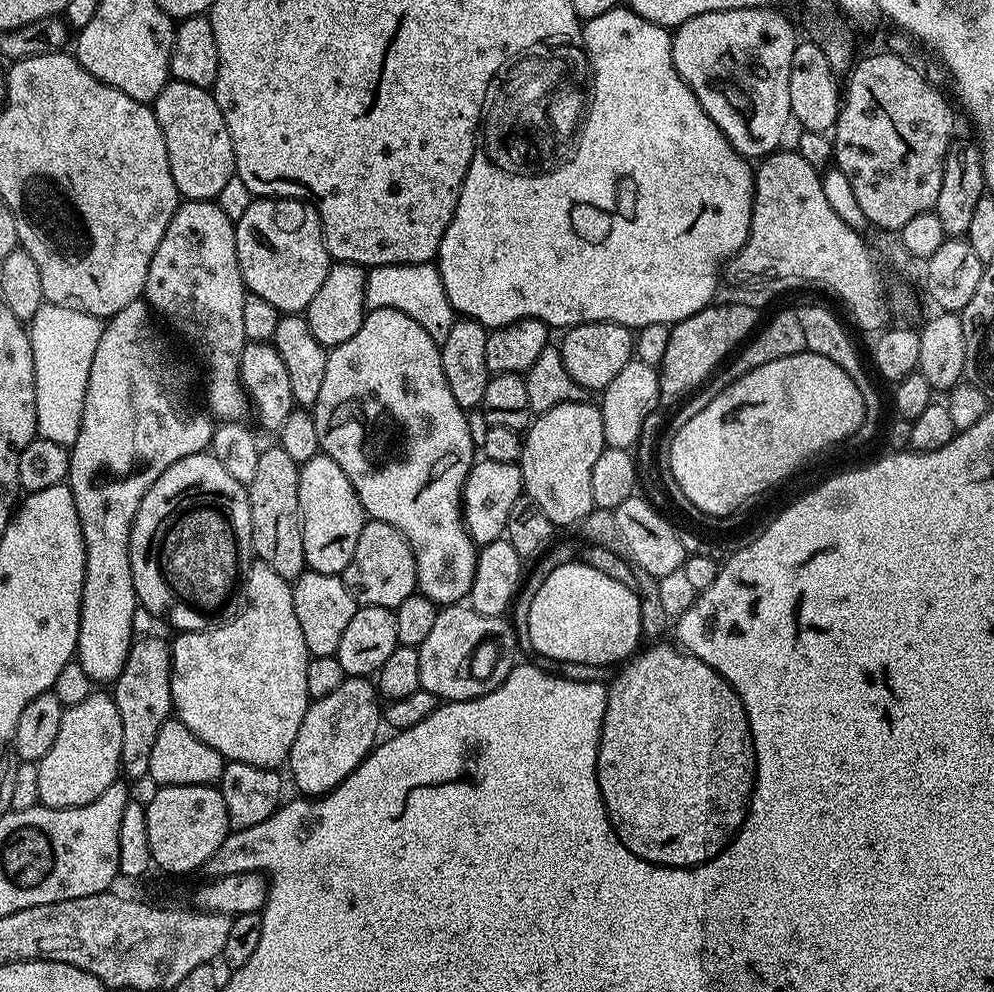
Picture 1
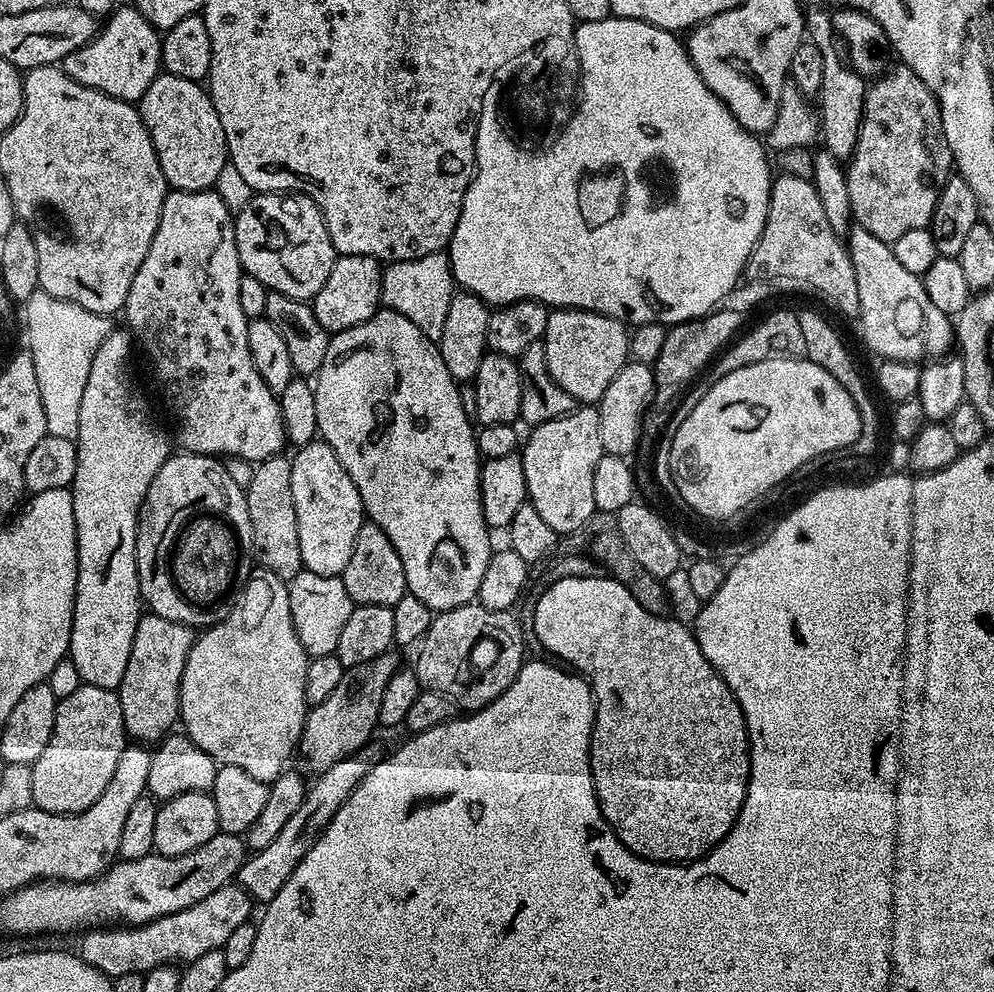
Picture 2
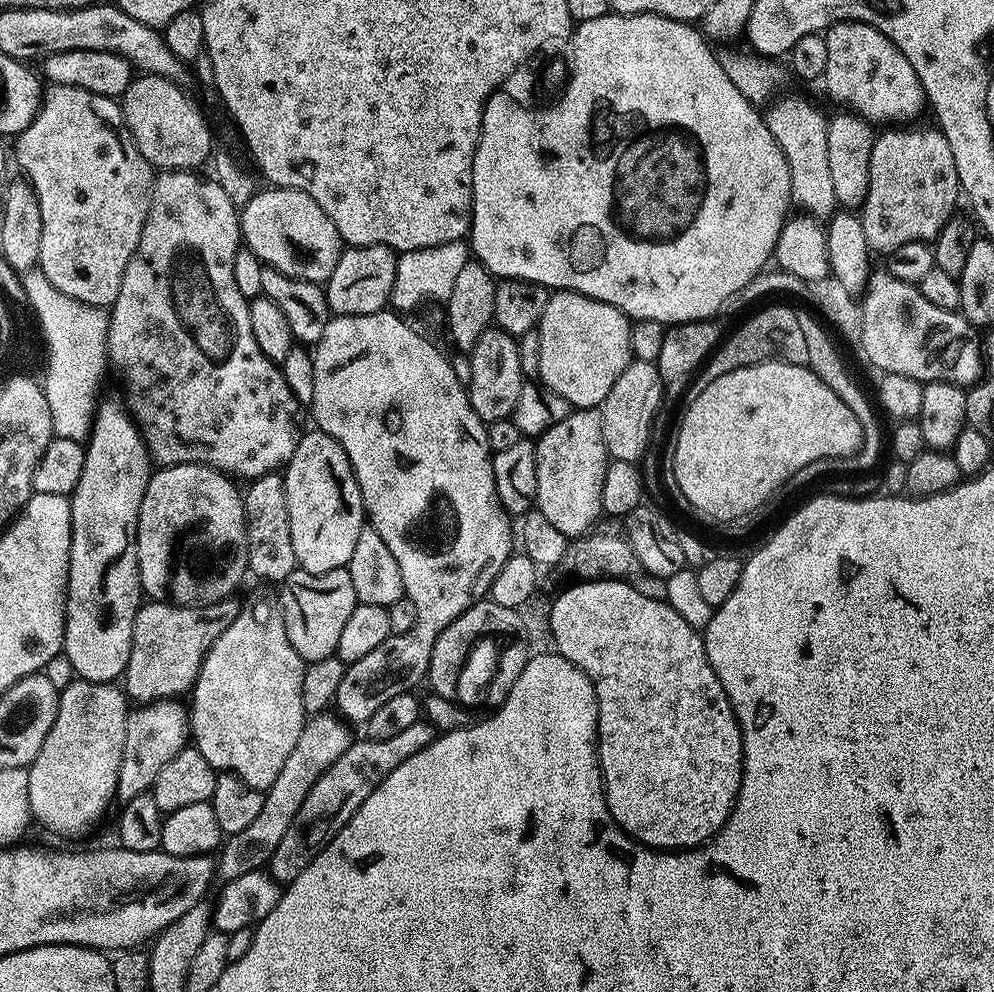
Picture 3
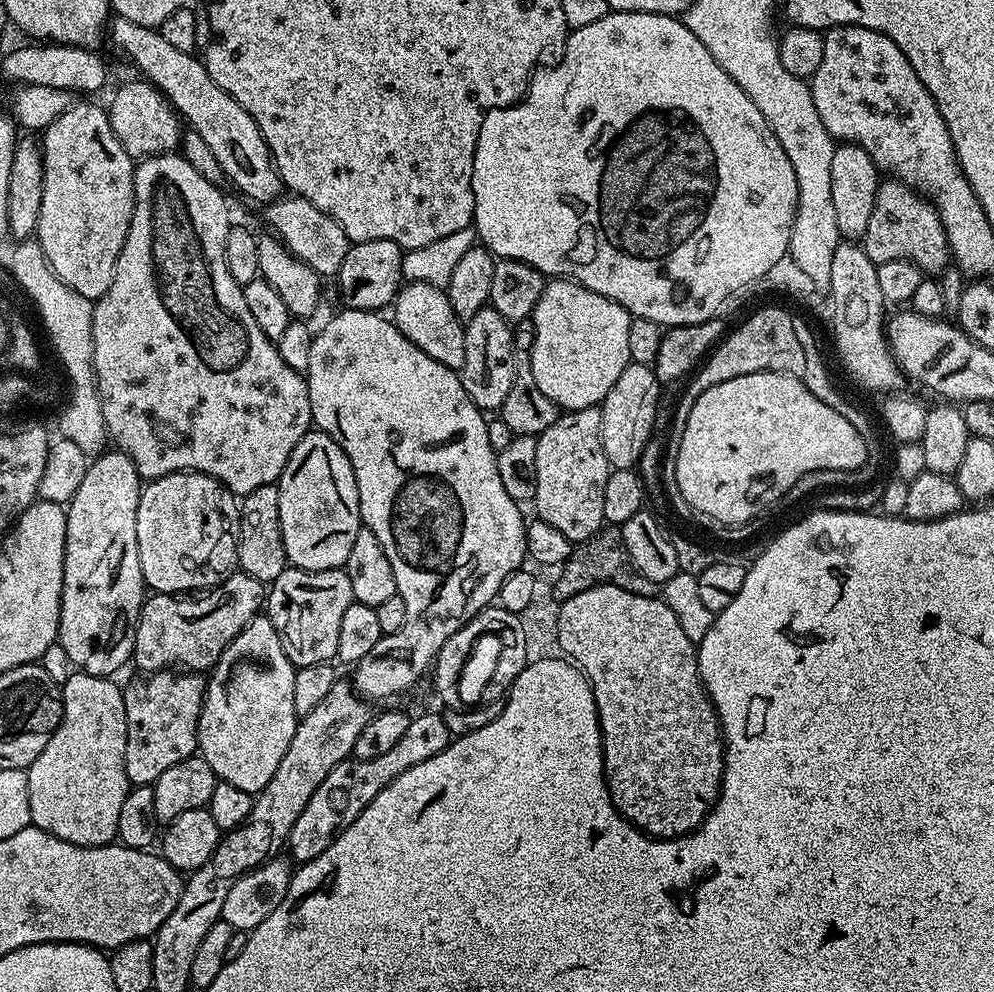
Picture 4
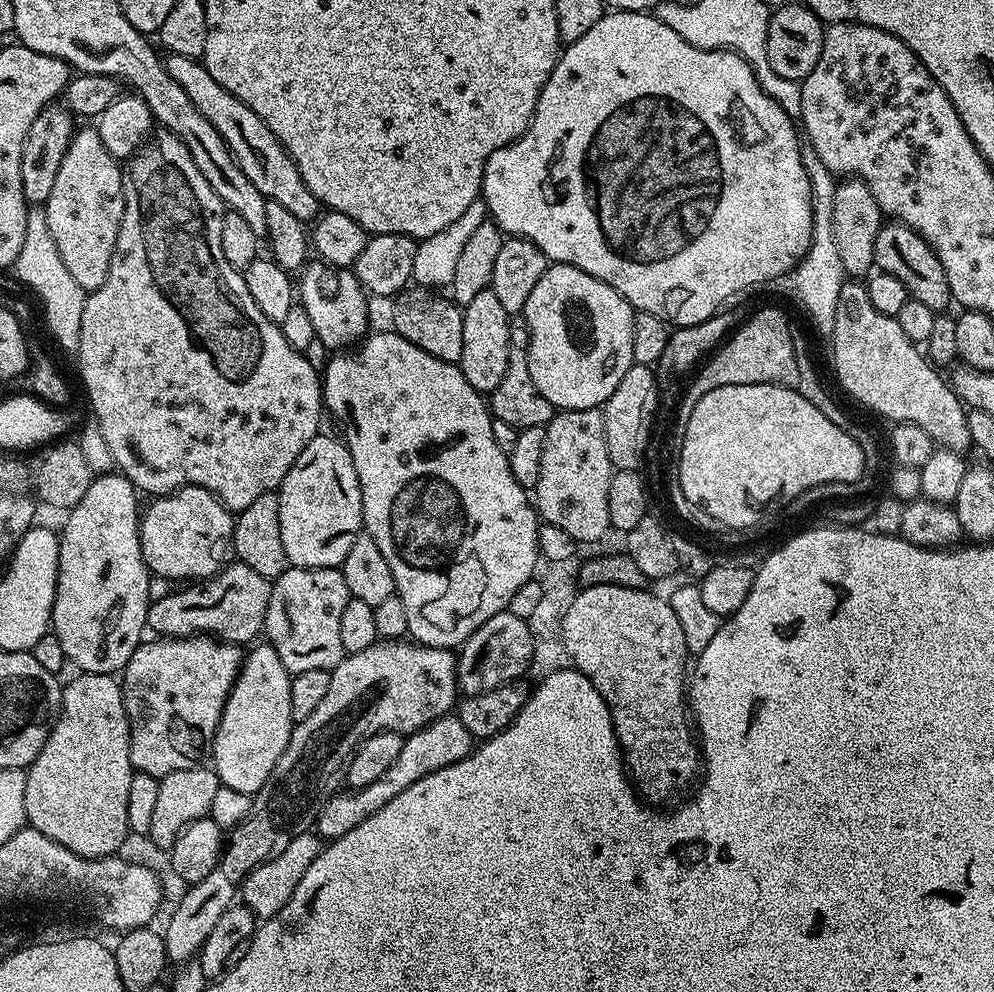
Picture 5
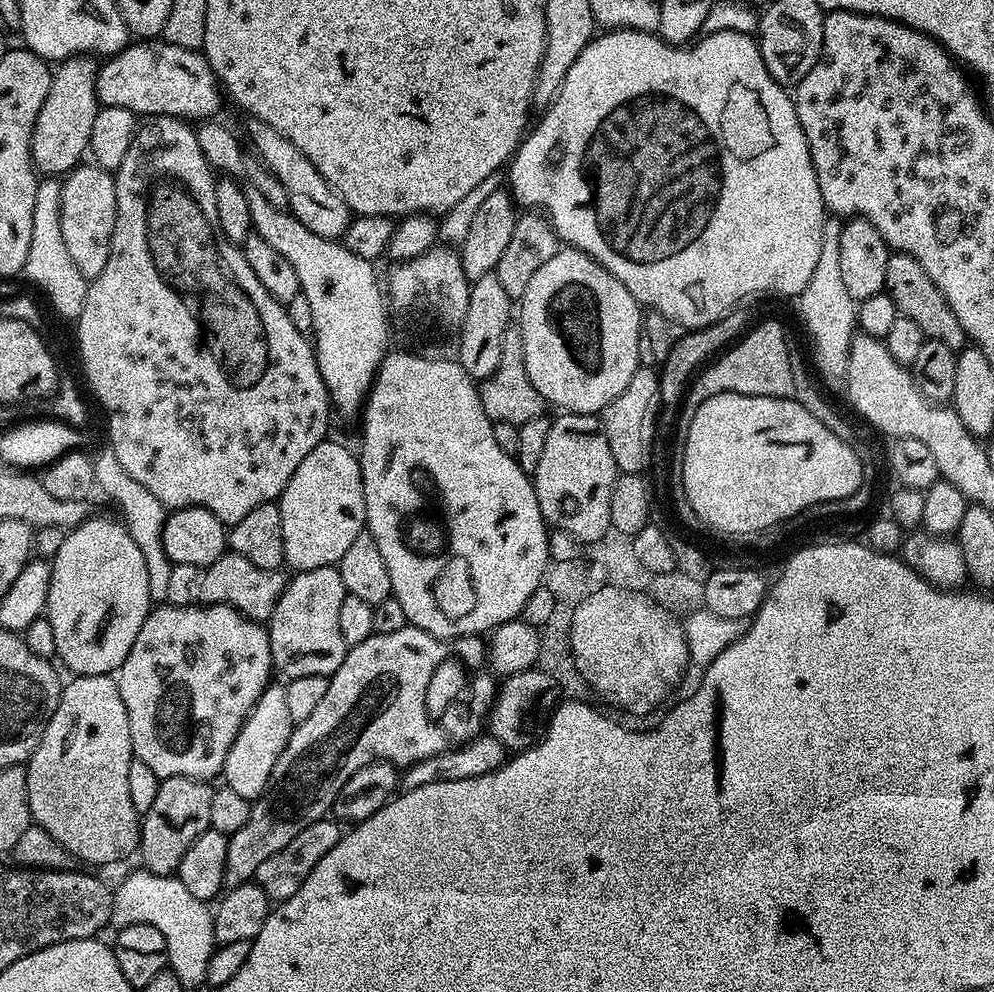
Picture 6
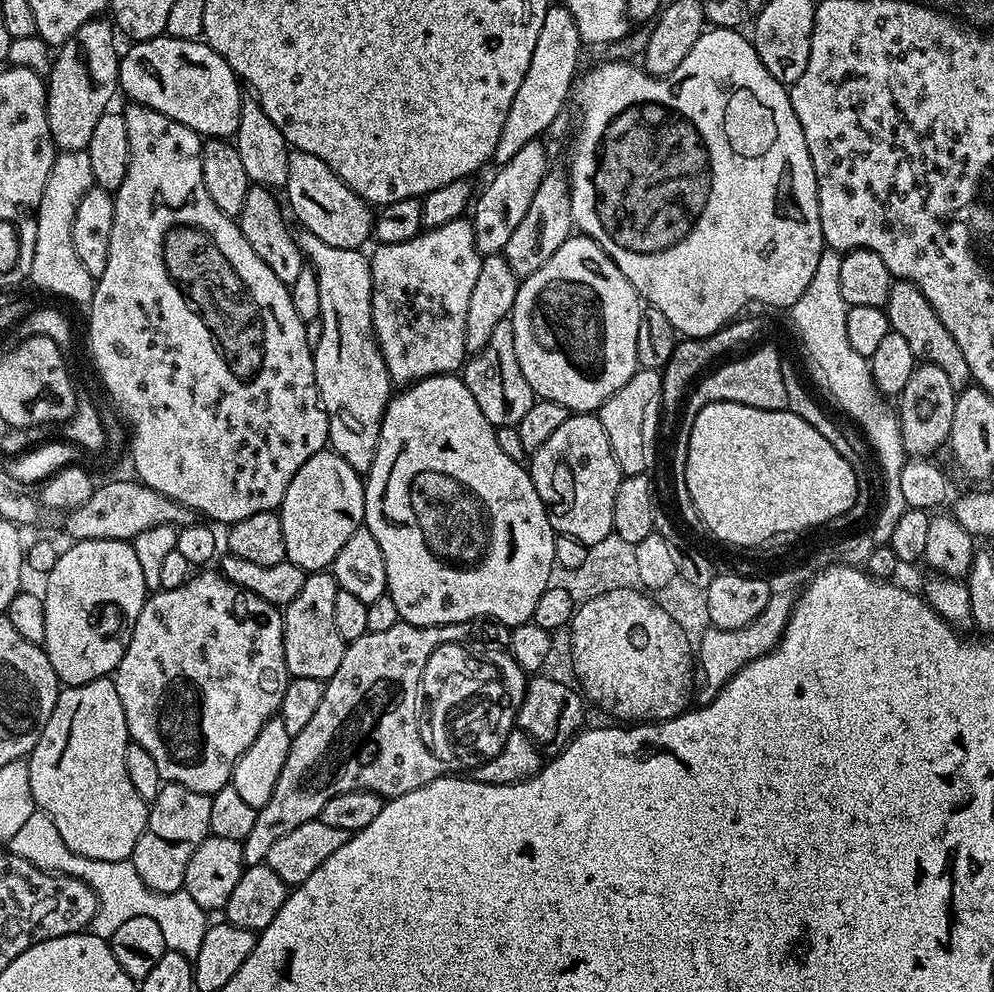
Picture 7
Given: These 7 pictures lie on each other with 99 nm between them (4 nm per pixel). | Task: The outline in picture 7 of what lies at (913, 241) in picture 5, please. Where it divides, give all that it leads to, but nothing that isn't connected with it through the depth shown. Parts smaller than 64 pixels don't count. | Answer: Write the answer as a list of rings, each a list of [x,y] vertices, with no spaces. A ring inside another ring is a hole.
[[[896,280],[888,295],[886,311],[889,329],[906,338],[906,343],[910,345],[917,361],[938,366],[943,373],[949,375],[950,385],[956,390],[969,387],[972,375],[970,366],[966,366],[966,357],[959,349],[958,342],[954,342],[954,334],[950,334],[946,326],[942,326],[942,318],[934,314],[934,306],[926,302],[926,294],[922,294],[918,286],[914,286],[908,280]]]

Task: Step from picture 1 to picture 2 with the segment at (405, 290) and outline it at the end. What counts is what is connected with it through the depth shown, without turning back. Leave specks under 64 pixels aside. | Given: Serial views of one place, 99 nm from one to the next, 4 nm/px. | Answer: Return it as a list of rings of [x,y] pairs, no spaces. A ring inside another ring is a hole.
[[[444,252],[426,254],[413,260],[393,260],[384,268],[381,305],[410,318],[410,322],[414,322],[414,326],[418,326],[418,330],[431,340],[440,339],[442,326],[446,326],[446,310],[450,310],[453,295],[452,267]]]

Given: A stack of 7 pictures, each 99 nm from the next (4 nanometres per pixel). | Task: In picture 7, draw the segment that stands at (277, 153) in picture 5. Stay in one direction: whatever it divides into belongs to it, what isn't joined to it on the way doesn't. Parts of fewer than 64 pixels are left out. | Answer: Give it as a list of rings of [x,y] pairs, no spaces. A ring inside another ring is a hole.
[[[293,151],[286,185],[287,192],[289,204],[287,207],[290,212],[290,207],[292,207],[297,222],[301,224],[299,227],[303,231],[314,234],[314,238],[322,238],[322,242],[326,242],[326,246],[363,249],[364,243],[373,235],[374,212],[368,201],[361,198],[354,190],[350,190],[350,186],[346,186],[346,182],[342,182],[342,178],[338,178],[338,174],[334,174],[334,170],[330,170],[330,166],[326,166],[326,162],[322,162],[322,158],[314,158],[314,154]]]

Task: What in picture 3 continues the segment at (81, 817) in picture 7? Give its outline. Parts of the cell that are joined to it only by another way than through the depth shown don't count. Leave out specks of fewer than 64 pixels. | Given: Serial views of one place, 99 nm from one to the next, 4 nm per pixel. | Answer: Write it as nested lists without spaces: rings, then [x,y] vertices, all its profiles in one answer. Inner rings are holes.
[[[76,678],[68,685],[66,692],[58,718],[48,735],[48,742],[42,746],[38,758],[28,768],[30,810],[37,825],[40,823],[42,827],[62,836],[80,836],[103,816],[112,795],[116,792],[116,783],[120,780],[120,767],[126,764],[130,701],[112,682],[98,684]]]

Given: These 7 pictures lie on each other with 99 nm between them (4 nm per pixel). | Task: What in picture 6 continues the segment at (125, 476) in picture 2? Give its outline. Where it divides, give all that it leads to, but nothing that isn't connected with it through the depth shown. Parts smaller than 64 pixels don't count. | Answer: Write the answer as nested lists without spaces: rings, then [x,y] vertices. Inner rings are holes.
[[[96,516],[82,521],[77,527],[67,533],[68,536],[56,548],[56,557],[50,560],[50,582],[48,583],[48,603],[46,605],[46,619],[50,626],[54,626],[54,646],[56,656],[66,667],[69,673],[77,676],[107,676],[115,673],[116,669],[126,662],[126,654],[130,654],[130,646],[134,646],[134,638],[138,638],[138,630],[142,630],[142,622],[146,622],[148,613],[154,602],[150,598],[150,586],[146,583],[146,562],[142,559],[142,550],[130,538],[127,528],[119,519],[111,520],[108,516]]]

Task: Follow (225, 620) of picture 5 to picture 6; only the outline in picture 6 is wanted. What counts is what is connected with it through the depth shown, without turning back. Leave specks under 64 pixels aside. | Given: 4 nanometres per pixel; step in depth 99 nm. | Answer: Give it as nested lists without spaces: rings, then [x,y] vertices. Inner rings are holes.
[[[228,550],[203,569],[199,599],[209,604],[228,604],[237,608],[243,616],[257,622],[267,622],[272,619],[274,606],[278,606],[278,598],[282,598],[288,585],[289,577],[284,574],[278,568],[262,570],[252,565],[247,558],[242,558],[242,554]]]

